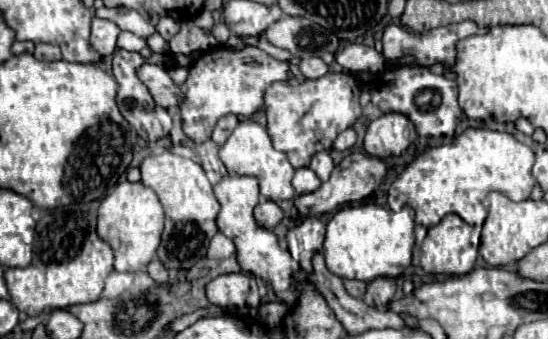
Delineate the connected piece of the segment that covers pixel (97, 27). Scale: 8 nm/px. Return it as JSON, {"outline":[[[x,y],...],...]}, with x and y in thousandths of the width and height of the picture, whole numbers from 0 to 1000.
{"outline":[[[168,56],[168,103],[164,133],[190,168],[204,162],[212,150],[212,115],[219,103],[219,86],[212,68],[193,56]]]}

